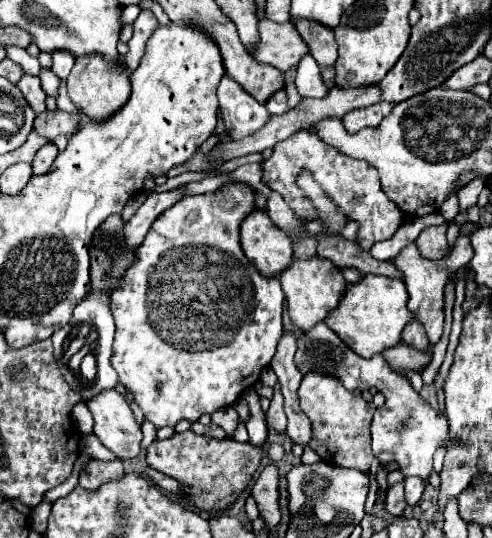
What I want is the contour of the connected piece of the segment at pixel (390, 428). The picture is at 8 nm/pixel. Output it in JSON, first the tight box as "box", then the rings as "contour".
{"box":[294,322,450,490],"contour":[[[320,322],[314,326],[314,330],[308,330],[298,338],[298,350],[296,350],[294,362],[302,374],[314,370],[318,374],[334,376],[348,390],[378,388],[378,392],[386,396],[386,401],[375,411],[370,430],[372,451],[380,460],[380,468],[376,474],[380,488],[382,490],[388,488],[386,470],[384,470],[384,464],[388,462],[398,462],[404,476],[420,476],[424,482],[428,482],[428,476],[432,472],[432,456],[436,448],[440,444],[450,446],[446,416],[434,412],[424,400],[420,400],[420,396],[414,392],[410,382],[394,374],[380,354],[372,358],[360,358],[354,350],[342,344],[342,340],[336,338],[336,334],[324,322]]]}

